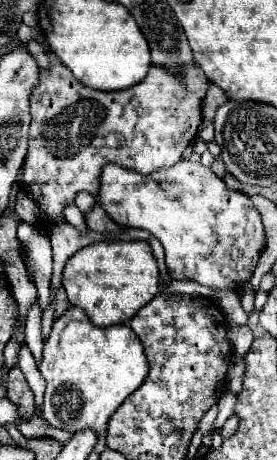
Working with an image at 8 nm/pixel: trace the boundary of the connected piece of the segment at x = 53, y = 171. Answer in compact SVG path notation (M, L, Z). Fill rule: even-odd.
M45 50L49 58L49 68L39 68L39 84L31 94L31 128L29 128L29 148L23 164L23 190L33 194L39 206L39 226L49 230L55 224L65 222L63 210L75 202L79 192L97 194L99 192L99 174L101 166L115 162L125 168L137 170L141 174L151 174L159 168L169 168L183 158L185 146L195 138L201 124L201 100L205 98L209 80L195 68L187 70L183 82L171 78L167 70L151 68L145 80L137 86L119 90L119 92L101 92L83 86L73 78L69 68L59 62L57 54Z

